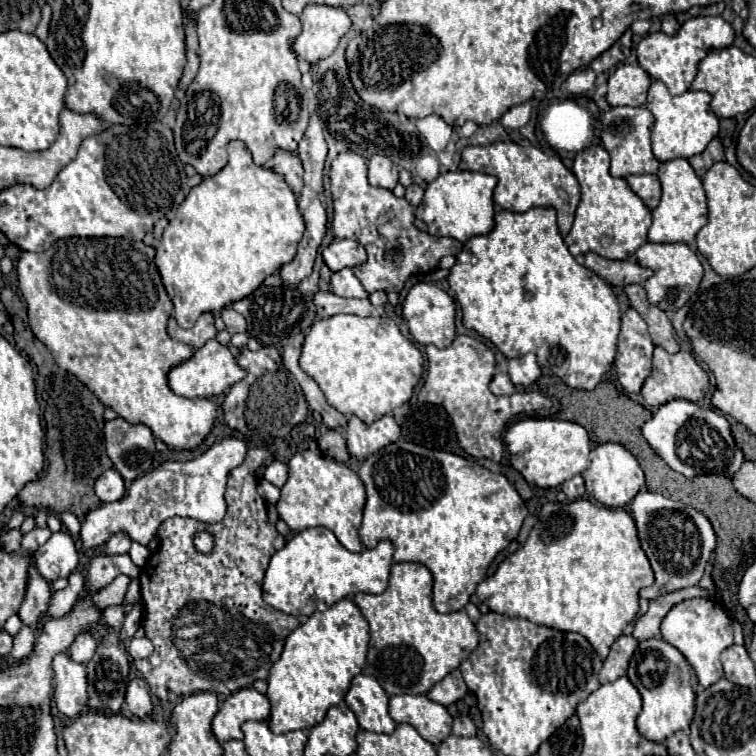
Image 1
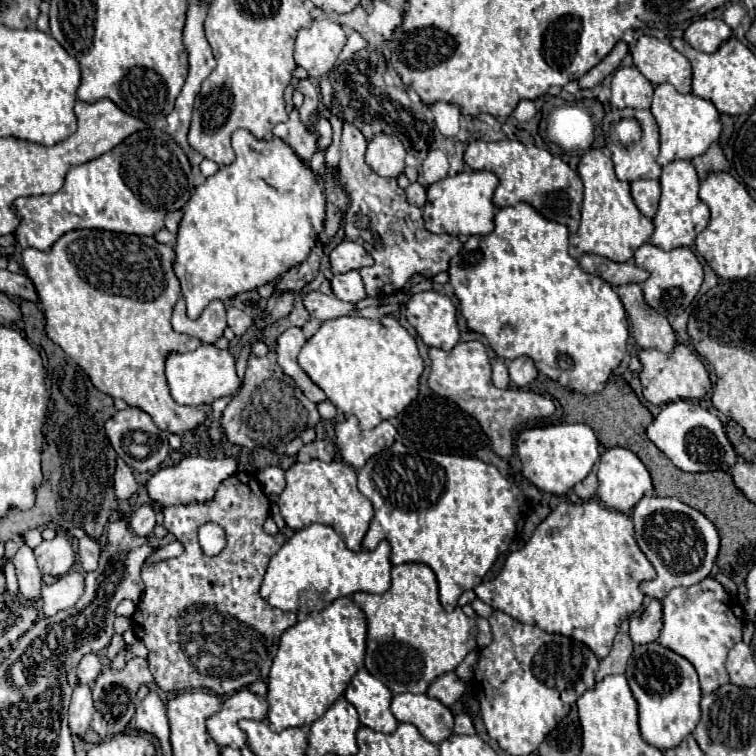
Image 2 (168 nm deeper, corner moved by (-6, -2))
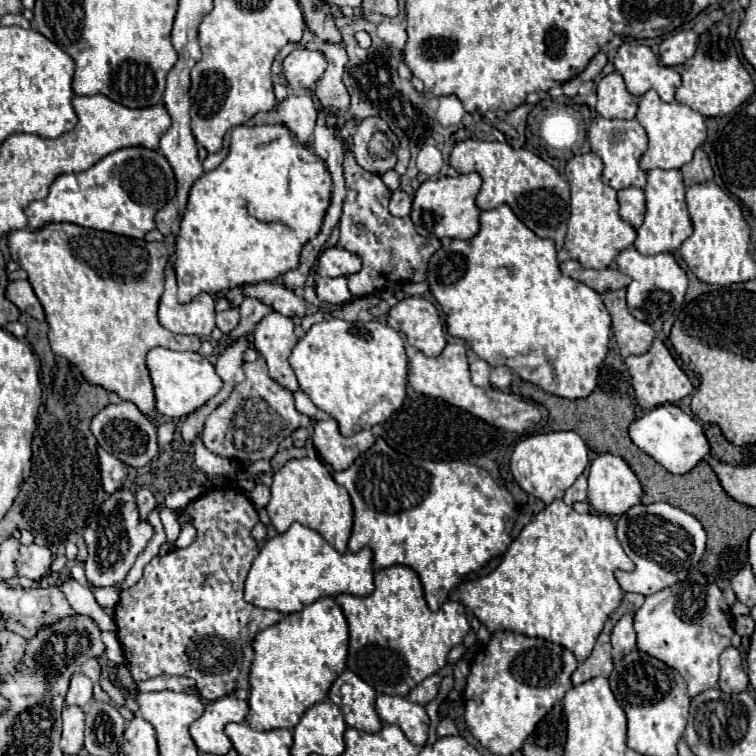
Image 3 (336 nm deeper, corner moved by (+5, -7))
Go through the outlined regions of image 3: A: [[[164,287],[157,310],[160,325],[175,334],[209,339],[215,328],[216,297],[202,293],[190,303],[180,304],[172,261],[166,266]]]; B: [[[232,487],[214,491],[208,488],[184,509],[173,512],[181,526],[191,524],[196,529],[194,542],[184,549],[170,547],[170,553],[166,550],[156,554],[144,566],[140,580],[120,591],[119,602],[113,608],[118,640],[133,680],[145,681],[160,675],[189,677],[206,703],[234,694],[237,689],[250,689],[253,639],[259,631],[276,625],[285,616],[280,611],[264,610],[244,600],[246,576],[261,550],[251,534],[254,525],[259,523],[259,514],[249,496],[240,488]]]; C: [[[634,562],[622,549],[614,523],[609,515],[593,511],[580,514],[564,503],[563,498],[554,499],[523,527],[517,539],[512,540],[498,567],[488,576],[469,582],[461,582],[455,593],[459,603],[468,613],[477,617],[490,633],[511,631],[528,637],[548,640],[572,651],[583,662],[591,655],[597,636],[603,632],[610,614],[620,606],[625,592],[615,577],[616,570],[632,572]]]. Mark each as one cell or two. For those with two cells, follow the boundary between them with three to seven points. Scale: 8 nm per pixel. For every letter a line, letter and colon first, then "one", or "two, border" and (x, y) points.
A: one
B: one
C: one

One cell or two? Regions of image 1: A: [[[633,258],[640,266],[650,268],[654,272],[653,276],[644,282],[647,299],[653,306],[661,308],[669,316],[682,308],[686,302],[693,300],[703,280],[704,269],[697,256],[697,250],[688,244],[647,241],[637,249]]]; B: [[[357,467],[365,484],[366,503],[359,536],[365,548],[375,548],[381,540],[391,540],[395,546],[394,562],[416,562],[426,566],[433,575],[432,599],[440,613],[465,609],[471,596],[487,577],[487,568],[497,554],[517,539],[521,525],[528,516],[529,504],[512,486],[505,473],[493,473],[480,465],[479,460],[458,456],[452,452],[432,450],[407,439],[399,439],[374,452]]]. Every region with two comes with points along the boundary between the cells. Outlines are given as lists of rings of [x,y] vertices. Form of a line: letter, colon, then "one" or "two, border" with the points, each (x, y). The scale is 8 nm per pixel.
A: one
B: one

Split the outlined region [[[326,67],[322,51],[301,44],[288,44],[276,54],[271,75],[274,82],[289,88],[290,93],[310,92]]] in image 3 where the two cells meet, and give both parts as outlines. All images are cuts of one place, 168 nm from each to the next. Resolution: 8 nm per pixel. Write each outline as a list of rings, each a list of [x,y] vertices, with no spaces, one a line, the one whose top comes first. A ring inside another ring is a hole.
[[[288,44],[282,50],[276,54],[276,57],[273,61],[272,67],[271,67],[271,75],[273,77],[274,82],[284,85],[284,87],[288,88],[288,83],[285,82],[285,77],[283,75],[282,71],[282,63],[284,61],[284,58],[291,53],[291,51],[294,48],[298,48],[300,44]]]
[[[301,44],[294,48],[282,63],[283,75],[290,93],[310,92],[326,67],[327,62],[322,51],[311,50]]]

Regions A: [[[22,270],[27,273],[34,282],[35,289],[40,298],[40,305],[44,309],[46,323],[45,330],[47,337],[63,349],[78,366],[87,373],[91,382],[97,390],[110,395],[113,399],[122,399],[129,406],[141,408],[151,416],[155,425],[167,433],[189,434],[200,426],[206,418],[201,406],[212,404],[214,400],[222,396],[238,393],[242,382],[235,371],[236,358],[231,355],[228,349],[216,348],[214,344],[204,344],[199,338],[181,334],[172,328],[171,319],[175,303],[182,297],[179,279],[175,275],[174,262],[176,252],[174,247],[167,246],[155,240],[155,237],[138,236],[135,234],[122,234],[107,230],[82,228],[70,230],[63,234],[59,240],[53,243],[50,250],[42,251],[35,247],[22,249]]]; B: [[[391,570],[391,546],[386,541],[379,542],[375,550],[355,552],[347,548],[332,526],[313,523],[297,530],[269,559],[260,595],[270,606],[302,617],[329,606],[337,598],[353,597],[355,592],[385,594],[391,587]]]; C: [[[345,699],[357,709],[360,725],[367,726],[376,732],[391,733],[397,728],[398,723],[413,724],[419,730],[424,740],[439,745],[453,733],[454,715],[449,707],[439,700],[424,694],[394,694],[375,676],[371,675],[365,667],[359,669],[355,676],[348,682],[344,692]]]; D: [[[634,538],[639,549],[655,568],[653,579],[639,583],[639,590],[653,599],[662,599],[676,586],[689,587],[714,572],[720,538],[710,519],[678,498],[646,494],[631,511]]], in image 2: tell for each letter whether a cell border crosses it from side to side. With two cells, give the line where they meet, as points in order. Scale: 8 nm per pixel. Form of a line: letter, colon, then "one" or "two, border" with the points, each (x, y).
A: two, border (203, 344), (189, 351), (172, 351), (164, 362), (170, 395), (182, 405), (199, 407)
B: one
C: two, border (394, 695), (390, 699), (389, 708), (398, 722)
D: one

